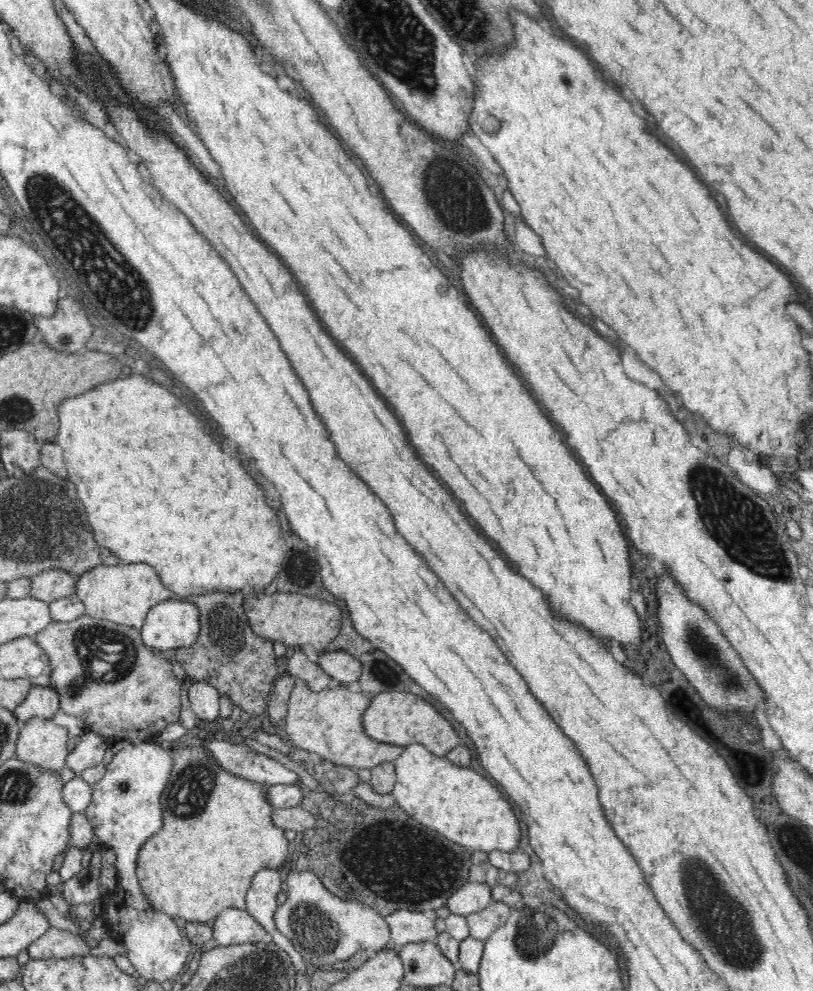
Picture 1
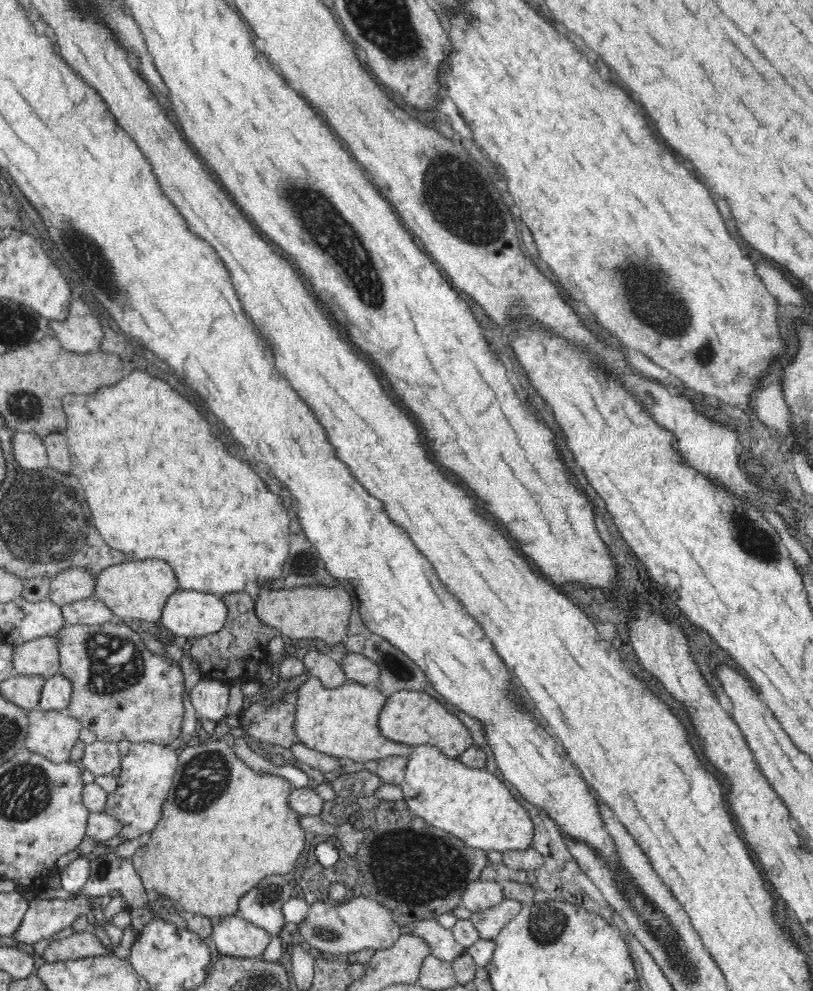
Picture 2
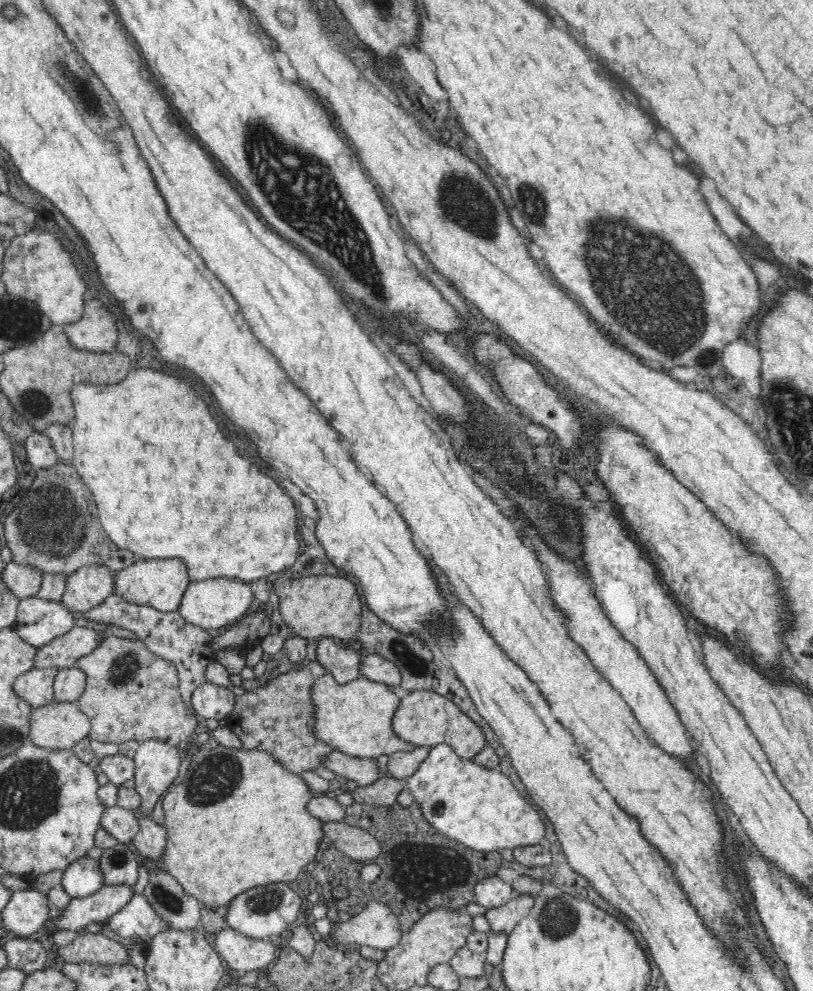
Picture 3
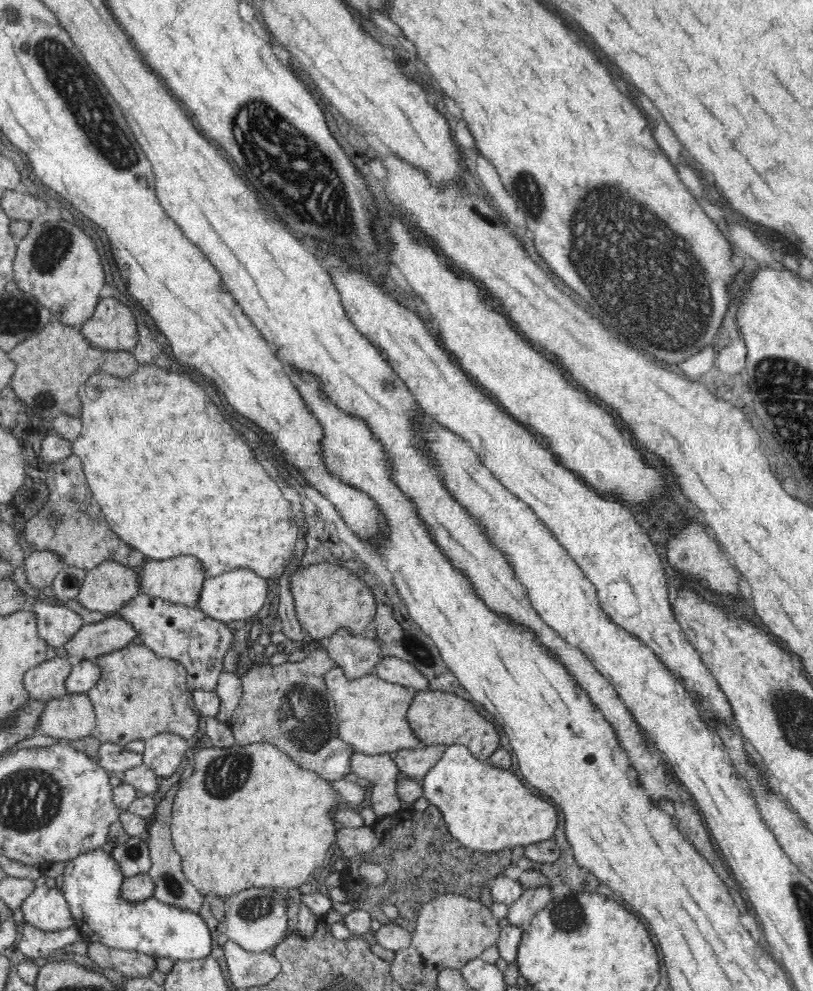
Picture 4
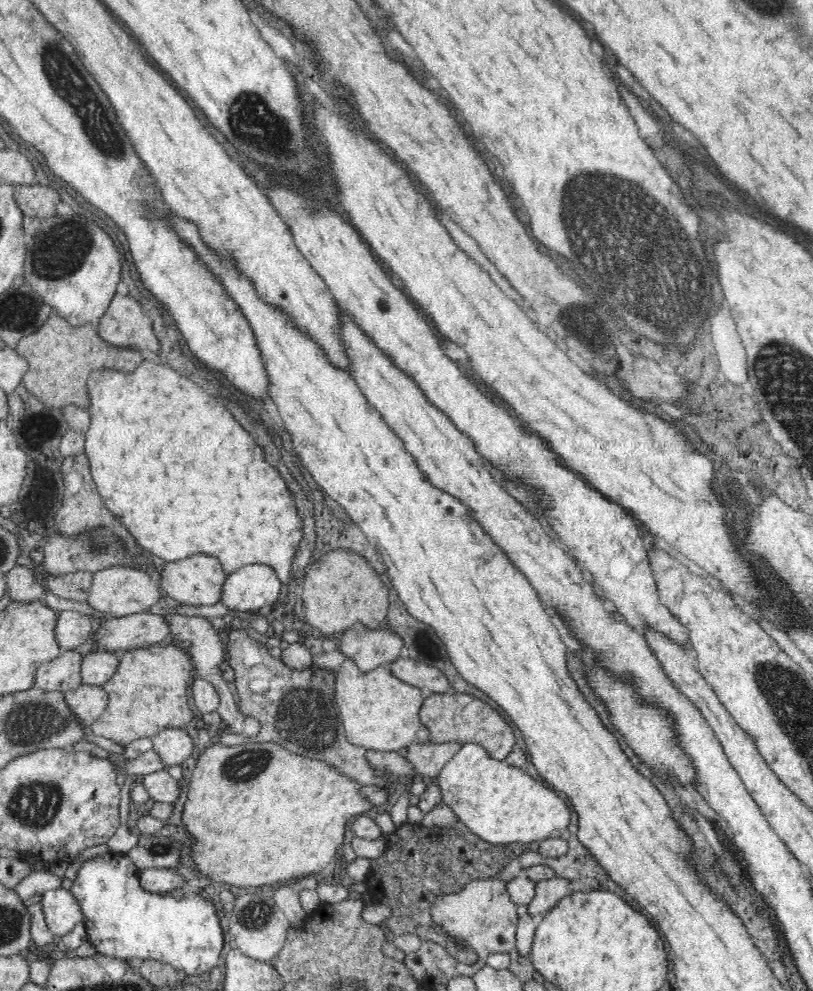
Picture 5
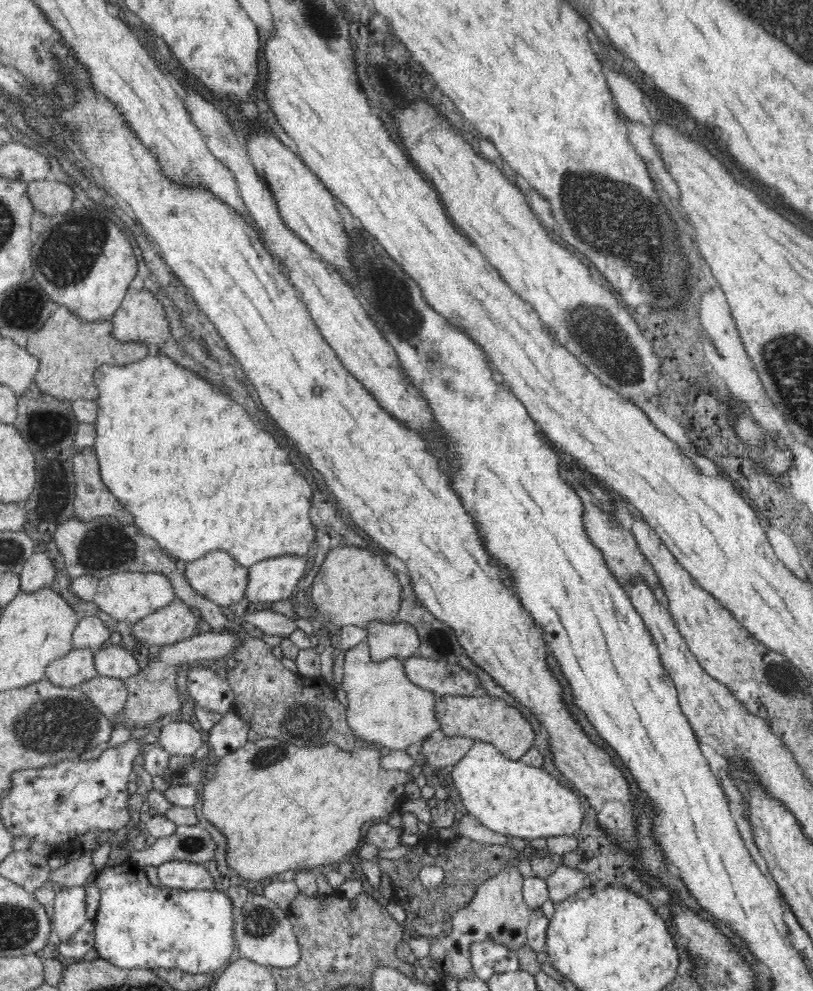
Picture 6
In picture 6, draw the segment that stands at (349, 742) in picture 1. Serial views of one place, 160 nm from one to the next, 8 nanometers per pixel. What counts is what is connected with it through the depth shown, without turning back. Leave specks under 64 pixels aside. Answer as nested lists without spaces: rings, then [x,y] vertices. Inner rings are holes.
[[[362,641],[344,654],[343,689],[346,692],[348,706],[346,709],[346,721],[349,729],[358,740],[364,743],[382,744],[386,750],[406,750],[411,744],[421,744],[424,739],[430,737],[434,730],[440,729],[440,723],[436,721],[436,695],[428,689],[423,689],[414,684],[404,672],[402,659],[389,658],[386,661],[372,661],[370,647],[366,641]]]

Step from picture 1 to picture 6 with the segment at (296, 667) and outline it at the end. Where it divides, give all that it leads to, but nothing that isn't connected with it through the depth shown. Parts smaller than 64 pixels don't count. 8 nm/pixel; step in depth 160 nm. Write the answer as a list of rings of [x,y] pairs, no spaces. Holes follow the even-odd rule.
[[[372,621],[366,629],[365,641],[370,647],[372,661],[382,662],[389,658],[404,661],[419,655],[420,637],[412,624],[399,621],[392,623]]]

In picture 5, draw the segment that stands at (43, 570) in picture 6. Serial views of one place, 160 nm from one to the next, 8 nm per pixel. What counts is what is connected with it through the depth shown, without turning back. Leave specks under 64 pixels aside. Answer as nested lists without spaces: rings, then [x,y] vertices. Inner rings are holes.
[[[18,565],[6,574],[6,589],[10,594],[11,602],[32,602],[42,599],[46,591],[42,584],[34,577],[31,569]]]

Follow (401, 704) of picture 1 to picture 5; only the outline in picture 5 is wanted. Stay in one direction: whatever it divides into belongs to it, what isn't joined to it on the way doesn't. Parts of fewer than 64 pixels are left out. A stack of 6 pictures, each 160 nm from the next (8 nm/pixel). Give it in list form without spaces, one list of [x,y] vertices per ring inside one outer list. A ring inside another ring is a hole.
[[[453,691],[426,693],[418,713],[421,724],[429,730],[429,740],[432,743],[474,743],[486,749],[491,758],[500,761],[504,761],[513,752],[516,744],[516,736],[508,720],[484,697]]]

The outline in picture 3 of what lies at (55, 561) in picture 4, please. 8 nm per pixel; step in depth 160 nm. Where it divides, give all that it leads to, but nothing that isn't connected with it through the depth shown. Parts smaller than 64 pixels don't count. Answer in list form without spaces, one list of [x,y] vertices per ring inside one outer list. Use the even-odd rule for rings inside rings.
[[[11,561],[5,564],[2,570],[2,581],[14,595],[22,599],[38,594],[44,575],[45,573],[34,565],[17,565]]]

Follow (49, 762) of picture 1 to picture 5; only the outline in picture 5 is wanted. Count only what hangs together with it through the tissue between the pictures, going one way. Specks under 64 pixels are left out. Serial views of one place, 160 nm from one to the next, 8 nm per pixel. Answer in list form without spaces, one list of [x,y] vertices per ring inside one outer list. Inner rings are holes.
[[[81,684],[78,688],[64,693],[64,702],[78,726],[85,728],[92,725],[106,710],[108,693],[104,692],[102,685]]]

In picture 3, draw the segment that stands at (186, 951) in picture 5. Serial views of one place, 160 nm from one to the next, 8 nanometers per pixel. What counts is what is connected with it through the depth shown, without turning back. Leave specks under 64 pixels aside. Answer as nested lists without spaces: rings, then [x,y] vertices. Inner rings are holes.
[[[80,858],[72,862],[63,871],[61,885],[71,898],[94,894],[98,888],[105,885],[103,873],[99,868],[99,860]],[[143,893],[134,894],[130,902],[125,903],[104,923],[108,924],[116,936],[124,940],[138,936],[144,942],[148,942],[154,934],[171,928],[170,923],[156,913]]]

